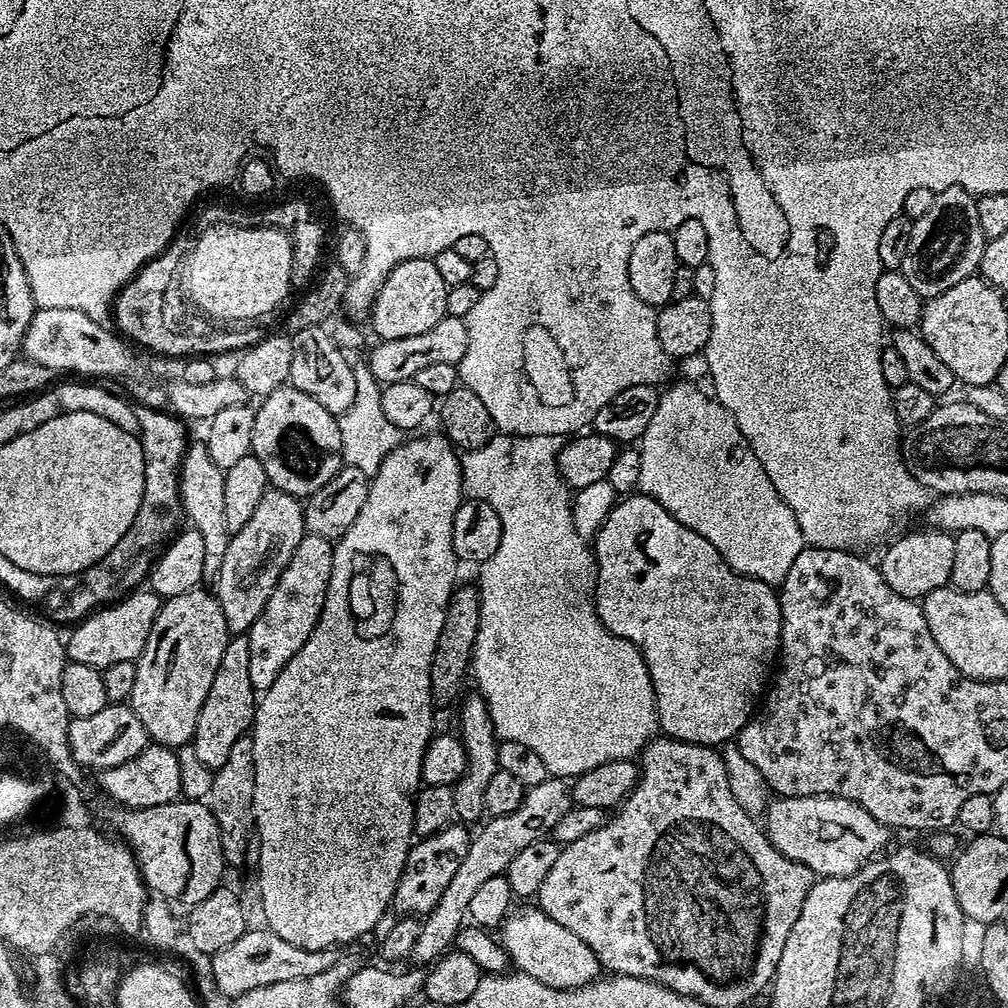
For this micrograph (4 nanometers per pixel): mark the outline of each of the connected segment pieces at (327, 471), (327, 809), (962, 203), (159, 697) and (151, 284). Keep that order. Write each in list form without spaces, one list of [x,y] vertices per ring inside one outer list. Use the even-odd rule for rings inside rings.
[[[285,386],[263,397],[256,408],[251,455],[262,462],[272,488],[297,498],[313,496],[342,466],[340,421],[332,416],[310,394]]]
[[[443,434],[432,436],[429,440],[405,439],[397,445],[392,452],[386,454],[385,460],[381,463],[380,468],[377,469],[375,475],[371,477],[368,493],[366,494],[366,506],[362,506],[358,518],[354,518],[354,526],[350,526],[350,530],[346,530],[346,534],[335,541],[332,549],[332,573],[330,574],[330,582],[326,590],[326,602],[322,606],[322,614],[318,618],[318,622],[314,626],[310,638],[306,638],[306,646],[302,646],[302,650],[298,650],[298,654],[294,654],[294,658],[290,658],[290,662],[286,662],[286,666],[280,671],[278,678],[274,678],[274,686],[270,686],[270,690],[262,693],[256,705],[256,716],[252,720],[250,735],[254,742],[254,810],[252,812],[256,815],[254,832],[258,840],[260,836],[260,885],[258,885],[258,891],[262,898],[264,923],[267,931],[278,934],[278,938],[283,938],[285,942],[290,942],[293,946],[302,946],[306,950],[336,948],[337,946],[341,946],[340,944],[348,944],[351,940],[358,939],[359,936],[364,934],[366,936],[368,933],[371,933],[372,927],[378,918],[381,918],[383,912],[390,908],[392,899],[394,898],[394,890],[398,886],[398,878],[406,866],[408,851],[412,849],[414,843],[414,829],[412,827],[412,823],[414,822],[414,801],[416,793],[422,784],[420,779],[422,754],[429,740],[431,740],[434,735],[434,729],[432,729],[432,708],[434,709],[434,701],[432,699],[432,691],[430,690],[430,662],[434,658],[434,650],[438,646],[438,634],[442,634],[444,615],[448,609],[448,603],[458,584],[458,581],[456,581],[458,561],[452,549],[452,531],[454,530],[454,514],[462,502],[462,493],[464,491],[464,483],[462,482],[462,474],[460,473],[460,462],[461,457],[458,455],[457,449],[453,448],[448,437]]]
[[[943,188],[928,213],[912,221],[910,243],[898,271],[921,298],[931,298],[958,286],[967,276],[977,275],[985,243],[982,226],[978,226],[976,197],[964,188]]]
[[[204,591],[170,596],[161,603],[150,638],[136,661],[138,678],[134,678],[130,707],[156,746],[177,750],[191,741],[202,702],[210,694],[222,650],[230,639],[220,603],[211,591]]]
[[[176,242],[169,244],[154,259],[144,263],[116,293],[110,309],[111,323],[116,323],[115,331],[129,345],[135,346],[137,349],[139,349],[138,347],[149,348],[150,351],[157,352],[160,356],[168,356],[167,358],[191,357],[192,354],[188,348],[217,348],[220,354],[232,351],[235,353],[237,350],[250,347],[251,344],[261,339],[262,332],[259,332],[256,326],[244,326],[241,327],[244,328],[241,332],[222,330],[219,336],[216,336],[216,340],[204,340],[204,344],[200,344],[200,340],[180,340],[180,336],[172,336],[172,332],[168,332],[168,328],[164,328],[164,324],[160,324],[160,292],[164,292],[164,284],[168,284],[168,272],[179,273],[182,268],[182,252],[180,256],[178,244]]]

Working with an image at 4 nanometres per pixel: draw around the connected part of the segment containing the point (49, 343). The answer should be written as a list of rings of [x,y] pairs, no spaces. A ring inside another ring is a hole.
[[[36,308],[24,330],[22,352],[28,360],[48,368],[52,374],[77,372],[80,378],[124,376],[136,364],[133,349],[115,331],[107,332],[104,327],[101,321],[91,320],[87,312]]]

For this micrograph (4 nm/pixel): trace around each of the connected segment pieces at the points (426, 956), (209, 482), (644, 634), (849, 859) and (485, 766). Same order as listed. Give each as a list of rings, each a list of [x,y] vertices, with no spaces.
[[[550,778],[538,786],[527,789],[524,793],[524,804],[518,806],[514,814],[491,817],[483,825],[485,828],[477,836],[475,833],[471,837],[466,858],[462,858],[462,866],[458,866],[450,886],[446,886],[442,898],[438,898],[438,906],[434,906],[434,910],[430,910],[427,916],[423,917],[421,933],[410,955],[411,963],[416,966],[428,966],[448,952],[456,944],[454,943],[456,935],[459,934],[464,920],[466,924],[469,919],[468,907],[475,892],[489,878],[505,875],[510,861],[525,846],[530,846],[530,842],[545,839],[554,826],[554,822],[558,822],[558,818],[562,818],[562,814],[566,814],[571,807],[573,802],[565,781],[560,778]]]
[[[194,443],[184,454],[184,460],[180,468],[180,502],[183,515],[189,520],[191,531],[202,534],[202,550],[204,561],[202,570],[203,579],[208,582],[215,581],[220,574],[222,558],[226,558],[226,546],[230,546],[232,533],[226,530],[226,518],[224,517],[224,469],[214,466],[214,462],[208,453],[207,443]]]
[[[643,494],[629,495],[613,507],[611,514],[604,519],[604,524],[596,533],[594,551],[596,553],[594,597],[596,617],[618,638],[629,640],[642,654],[652,679],[652,691],[656,697],[656,719],[659,731],[663,735],[672,737],[673,740],[685,740],[691,744],[727,745],[752,719],[754,709],[766,688],[764,671],[767,670],[771,660],[773,663],[777,659],[780,650],[780,598],[777,589],[761,580],[752,580],[749,576],[737,574],[725,562],[722,554],[718,554],[718,550],[714,550],[714,546],[710,546],[710,542],[702,538],[702,534],[682,526],[682,522],[675,520],[654,498]]]
[[[781,796],[767,805],[766,831],[768,841],[788,860],[805,864],[817,877],[849,876],[864,867],[869,860],[879,857],[889,847],[890,829],[879,824],[869,812],[854,802],[837,796]]]
[[[479,694],[466,696],[463,697],[464,705],[460,708],[460,732],[458,731],[458,739],[466,752],[466,770],[462,778],[458,778],[458,782],[451,785],[451,790],[454,794],[455,819],[472,826],[475,820],[485,819],[486,785],[490,782],[490,778],[494,778],[500,763],[498,762],[498,737],[483,696]]]

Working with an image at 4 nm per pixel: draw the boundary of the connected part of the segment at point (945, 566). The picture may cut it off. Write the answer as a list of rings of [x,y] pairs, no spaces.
[[[928,528],[926,532],[908,532],[900,536],[884,552],[884,557],[878,560],[882,578],[886,578],[886,586],[894,590],[894,594],[902,594],[906,598],[919,601],[926,594],[945,587],[952,579],[954,568],[954,535],[936,528]]]

